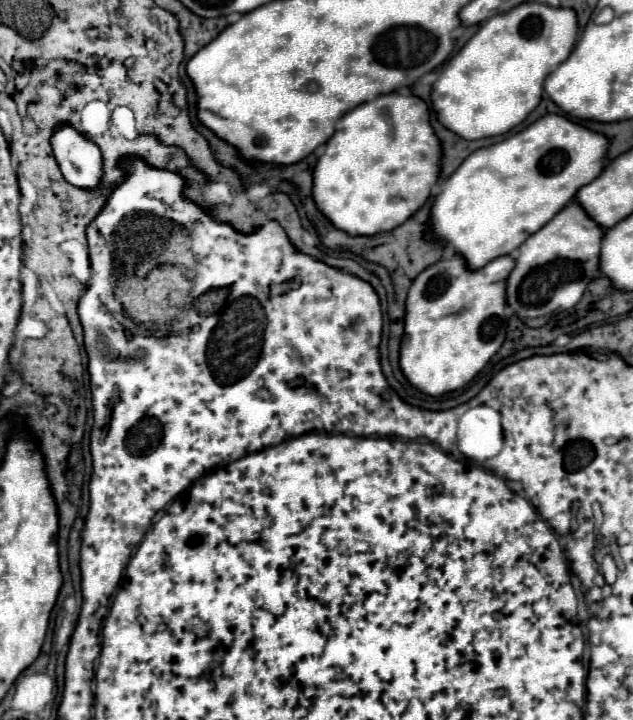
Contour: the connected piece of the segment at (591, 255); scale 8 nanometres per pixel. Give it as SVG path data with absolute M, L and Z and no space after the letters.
M568 203L550 223L530 235L516 255L516 267L508 277L508 305L520 319L536 319L574 307L586 287L600 275L600 245L606 229L582 211L582 205Z

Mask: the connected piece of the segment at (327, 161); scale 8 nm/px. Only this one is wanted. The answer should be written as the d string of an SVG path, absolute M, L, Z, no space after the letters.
M390 93L390 95L382 95L376 97L370 103L362 103L358 107L354 107L354 111L348 111L336 125L336 133L330 137L330 141L326 143L326 153L318 159L316 167L314 167L314 187L312 187L312 195L314 201L318 205L318 209L342 231L346 231L348 235L376 235L376 233L386 233L396 229L398 225L402 225L408 217L412 217L432 195L432 187L438 183L438 175L442 169L442 145L440 139L436 137L432 125L430 125L430 109L428 105L416 97L416 95L400 95L400 93Z

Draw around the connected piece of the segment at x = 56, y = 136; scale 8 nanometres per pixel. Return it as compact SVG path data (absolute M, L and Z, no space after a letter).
M62 123L54 129L50 143L56 163L70 185L94 189L100 183L102 155L96 143L86 139L68 123Z

